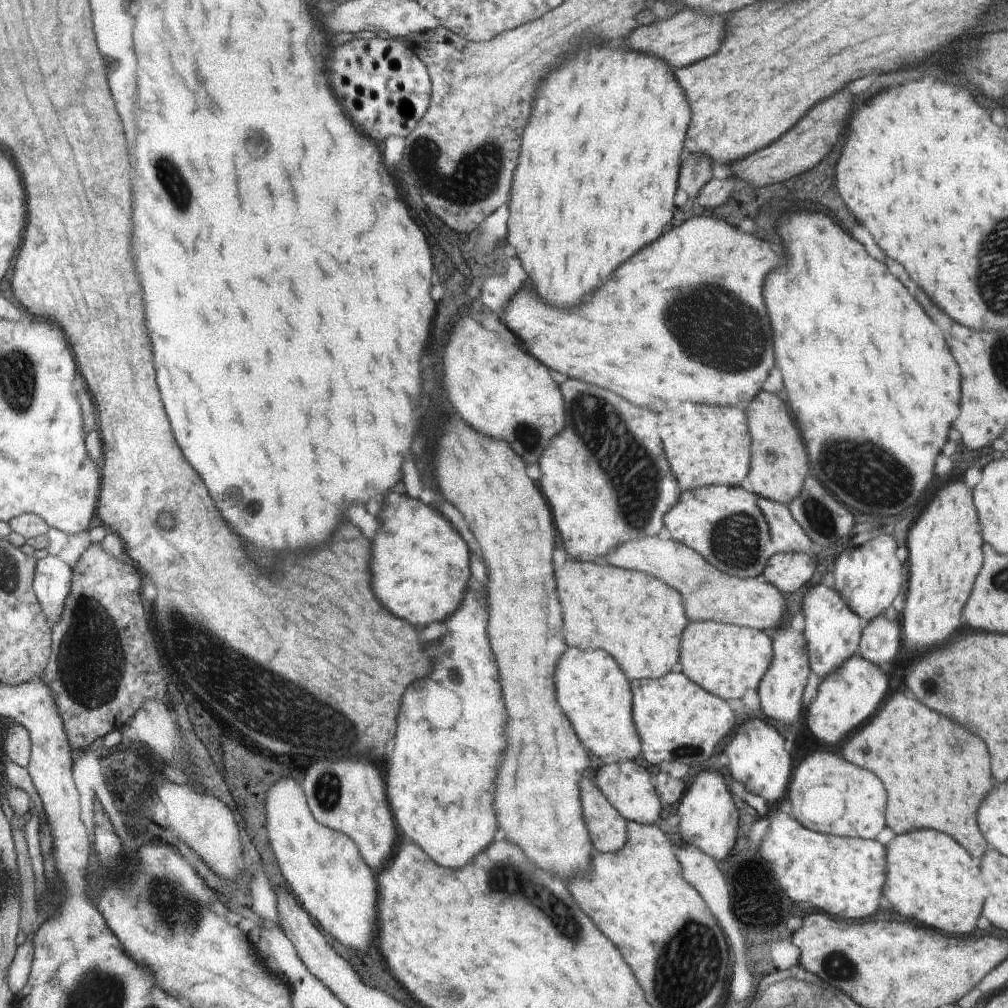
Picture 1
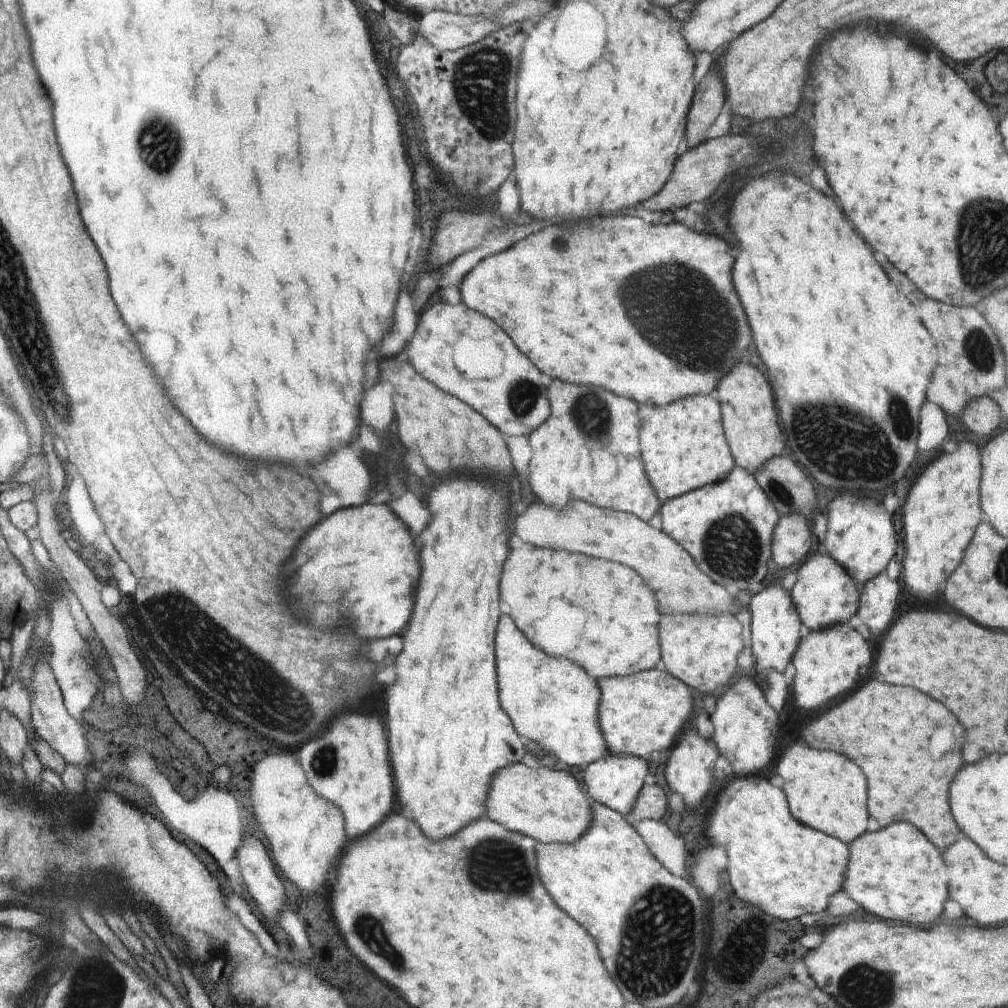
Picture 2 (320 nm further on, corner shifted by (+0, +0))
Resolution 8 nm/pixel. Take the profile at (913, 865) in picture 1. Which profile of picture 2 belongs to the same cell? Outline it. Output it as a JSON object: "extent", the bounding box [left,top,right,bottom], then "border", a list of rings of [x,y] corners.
{"extent":[843,821,949,924],"border":[[[904,821],[892,823],[876,832],[864,832],[848,845],[852,846],[852,862],[847,864],[848,878],[844,877],[843,891],[866,912],[910,924],[930,924],[942,914],[949,896],[949,874],[944,866],[943,851],[934,846],[919,827]]]}

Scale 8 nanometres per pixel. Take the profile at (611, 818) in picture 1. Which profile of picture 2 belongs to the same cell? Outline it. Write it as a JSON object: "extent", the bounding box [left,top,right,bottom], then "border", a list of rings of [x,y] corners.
{"extent":[485,760,592,844],"border":[[[529,760],[512,763],[498,770],[487,792],[485,816],[508,830],[527,835],[537,841],[564,844],[574,842],[581,837],[592,820],[591,806],[584,798],[584,794],[580,792],[578,782],[574,780],[571,773],[564,770],[551,770],[548,767],[535,765]]]}

